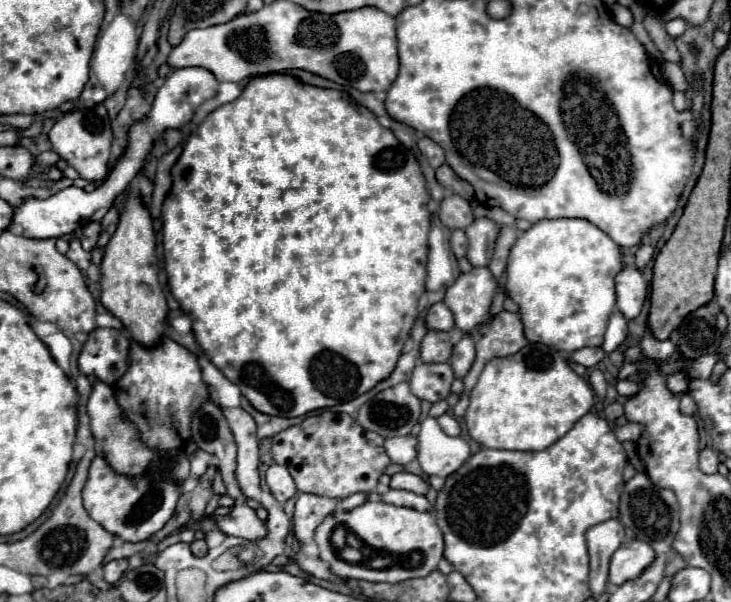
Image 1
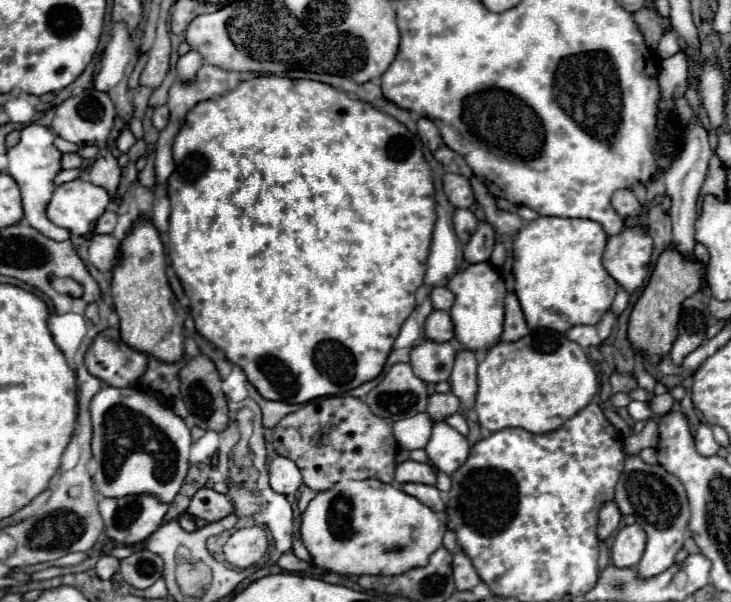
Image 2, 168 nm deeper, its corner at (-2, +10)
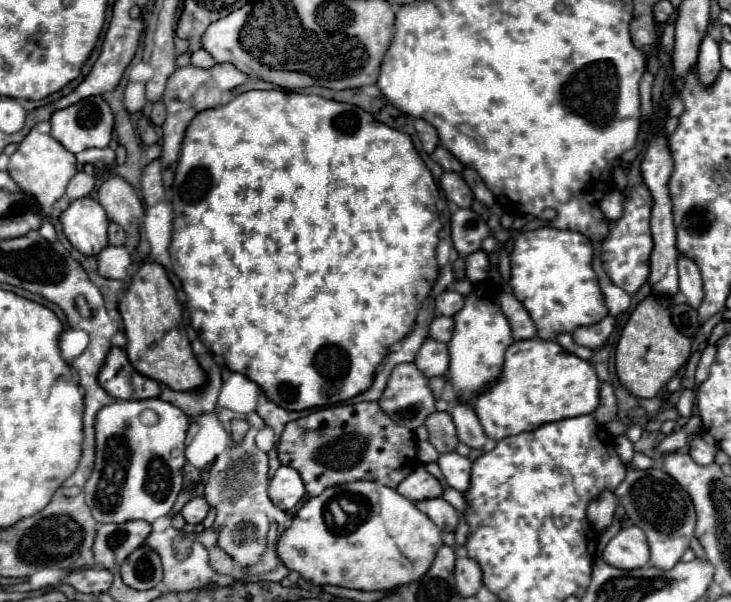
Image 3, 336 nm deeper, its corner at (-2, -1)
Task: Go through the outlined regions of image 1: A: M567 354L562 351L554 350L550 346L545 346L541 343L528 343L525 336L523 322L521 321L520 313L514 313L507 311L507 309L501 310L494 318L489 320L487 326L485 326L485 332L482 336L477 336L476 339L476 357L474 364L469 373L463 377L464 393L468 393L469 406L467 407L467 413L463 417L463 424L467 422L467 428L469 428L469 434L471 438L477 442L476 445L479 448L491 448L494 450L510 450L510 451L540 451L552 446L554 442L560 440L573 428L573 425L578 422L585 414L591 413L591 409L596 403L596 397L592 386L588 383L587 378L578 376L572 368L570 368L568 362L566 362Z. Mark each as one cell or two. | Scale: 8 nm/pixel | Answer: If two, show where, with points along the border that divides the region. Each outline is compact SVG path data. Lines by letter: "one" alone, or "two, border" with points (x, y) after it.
A: two, border (527, 342), (515, 353), (491, 358), (482, 367), (469, 393)

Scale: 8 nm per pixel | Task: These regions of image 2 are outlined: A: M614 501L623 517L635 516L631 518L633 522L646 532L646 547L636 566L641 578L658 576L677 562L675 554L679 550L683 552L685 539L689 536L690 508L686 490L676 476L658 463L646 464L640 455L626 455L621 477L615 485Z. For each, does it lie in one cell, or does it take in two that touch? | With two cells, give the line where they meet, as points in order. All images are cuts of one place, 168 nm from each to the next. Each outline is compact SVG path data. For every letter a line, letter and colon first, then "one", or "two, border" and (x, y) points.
A: one

